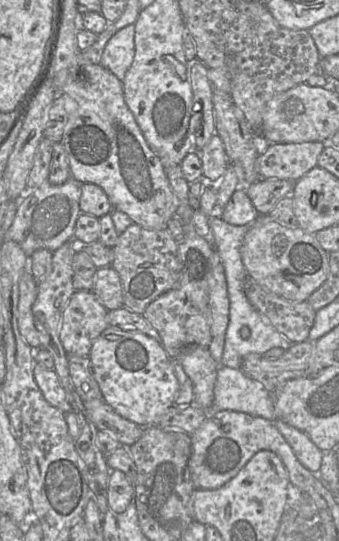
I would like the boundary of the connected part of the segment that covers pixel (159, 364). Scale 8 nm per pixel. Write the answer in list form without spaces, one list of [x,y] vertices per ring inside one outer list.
[[[110,326],[95,339],[88,358],[103,400],[122,418],[143,428],[157,426],[160,418],[174,405],[178,380],[174,373],[172,359],[157,340],[139,331],[127,331],[117,326]]]

